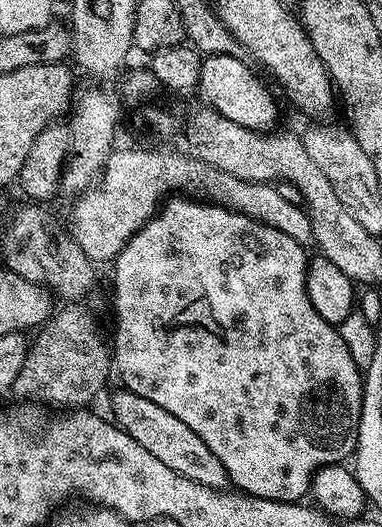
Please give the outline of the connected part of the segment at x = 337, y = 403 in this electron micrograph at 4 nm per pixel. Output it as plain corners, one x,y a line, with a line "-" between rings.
176,195
171,199
165,200
160,208
156,210
155,215
128,240
126,247
122,247
122,251
115,257
114,264
111,266
111,268
113,267
112,289
116,292
114,369
115,372
116,369
120,372
119,384
123,388
129,389
134,395
142,395
142,399
150,399
150,403
158,403
158,407
166,407
166,411
170,411
170,415
178,415
178,419
182,419
182,423
186,423
186,427
190,427
190,431
194,431
194,435
198,435
198,439
202,439
202,443
206,443
206,447
210,447
210,451
214,451
214,455
218,457
218,463
222,463
222,467
228,472
229,482
232,482
239,489
239,492
247,493
250,497
261,497
262,499
270,499
271,501
303,502
309,496
312,487
312,476
323,465
334,465
343,462
355,454
356,440
358,439
358,423
360,422
360,412
362,411
362,399
364,398
364,379
361,366
354,363
354,359
350,355
346,343
342,343
339,328
326,323
326,319
322,319
322,315
318,315
318,311
314,311
314,303
310,303
308,292
306,291
306,275
308,274
310,257
309,254
304,254
307,253
305,246
299,245
297,241
290,239
290,235
278,231
272,225
264,224
263,220
255,217
247,217
244,213
235,213
232,209
227,209
219,203
209,203
207,200
204,200
205,202
191,201
188,197
191,196

